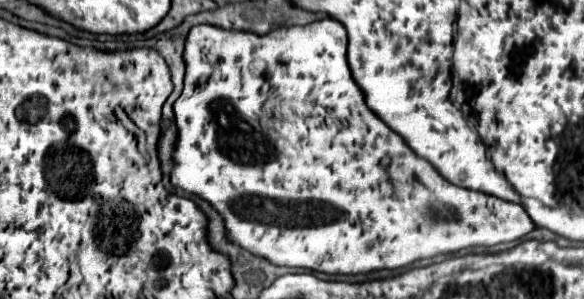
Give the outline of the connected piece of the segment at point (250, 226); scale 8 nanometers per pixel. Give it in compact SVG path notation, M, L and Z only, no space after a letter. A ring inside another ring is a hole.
M334 18L316 20L306 26L276 28L274 32L268 32L264 36L238 32L238 30L222 30L210 24L194 26L184 46L184 62L186 62L184 90L174 104L174 120L178 128L178 138L172 154L172 172L170 172L170 182L174 190L184 190L206 200L222 216L228 242L238 244L240 248L248 250L254 256L266 258L274 266L306 268L328 276L398 270L410 266L416 260L426 260L440 254L454 254L458 250L472 248L472 246L494 246L500 242L514 242L536 228L520 204L506 202L496 196L488 196L484 192L474 192L454 186L446 178L442 178L430 162L416 156L406 146L406 142L366 106L364 94L354 82L352 72L348 68L346 44L348 44L346 30Z

